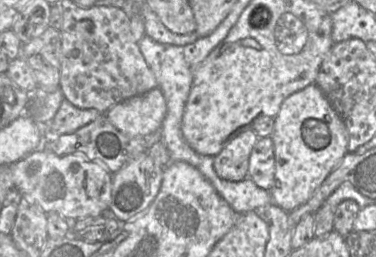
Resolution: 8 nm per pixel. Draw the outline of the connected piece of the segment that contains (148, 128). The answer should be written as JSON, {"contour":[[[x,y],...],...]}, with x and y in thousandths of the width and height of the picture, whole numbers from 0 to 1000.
{"contour":[[[410,342],[301,409],[279,451],[327,521],[383,533],[428,506],[441,436],[434,362]]]}

